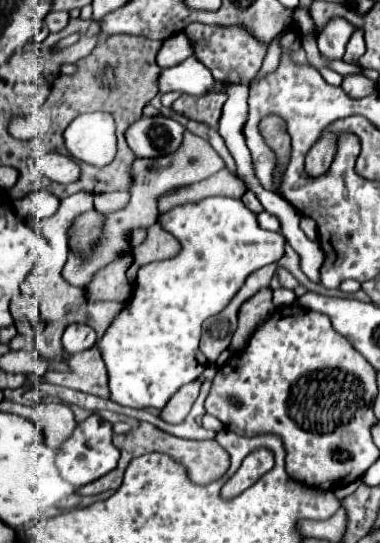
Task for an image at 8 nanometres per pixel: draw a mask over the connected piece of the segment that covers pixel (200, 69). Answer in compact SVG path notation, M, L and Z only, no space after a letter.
M191 56L185 62L161 72L159 90L161 94L177 90L177 92L191 94L191 96L203 96L211 90L213 82L215 80L209 68L203 62L199 62L195 56Z

